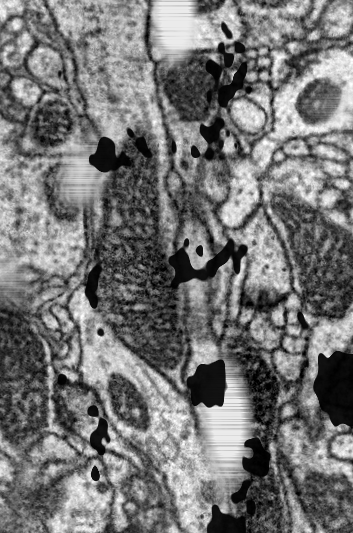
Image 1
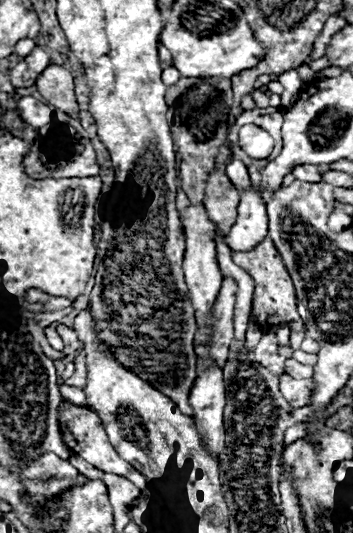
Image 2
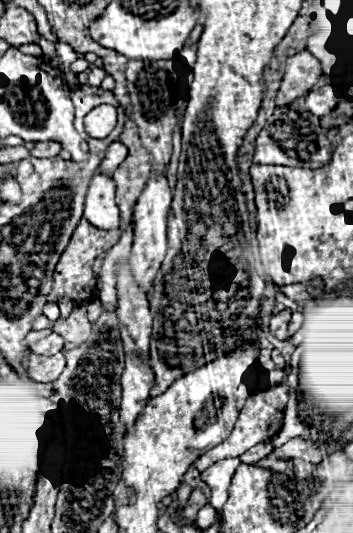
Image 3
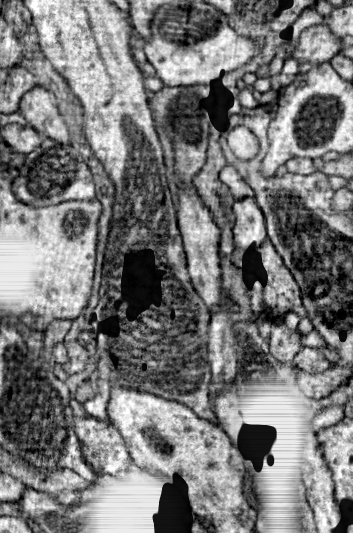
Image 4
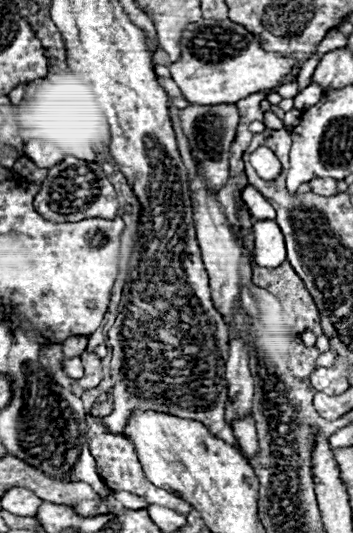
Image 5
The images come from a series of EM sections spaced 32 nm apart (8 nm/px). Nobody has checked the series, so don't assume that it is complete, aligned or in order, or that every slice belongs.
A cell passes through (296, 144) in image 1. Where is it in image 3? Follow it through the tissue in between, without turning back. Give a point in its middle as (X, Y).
(48, 149)

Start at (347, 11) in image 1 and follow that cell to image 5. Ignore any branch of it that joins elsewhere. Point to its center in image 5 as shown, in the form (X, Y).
(339, 68)

